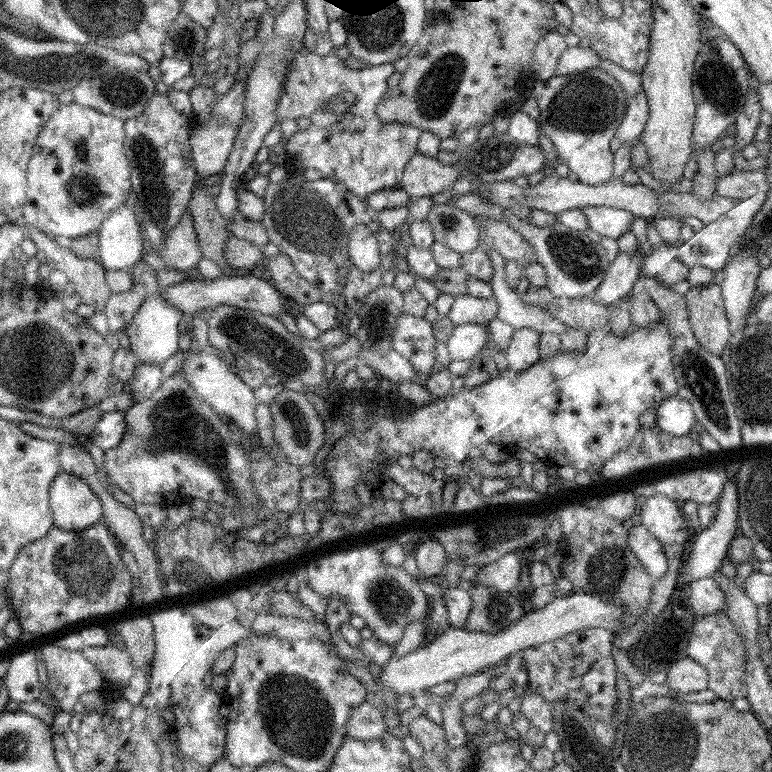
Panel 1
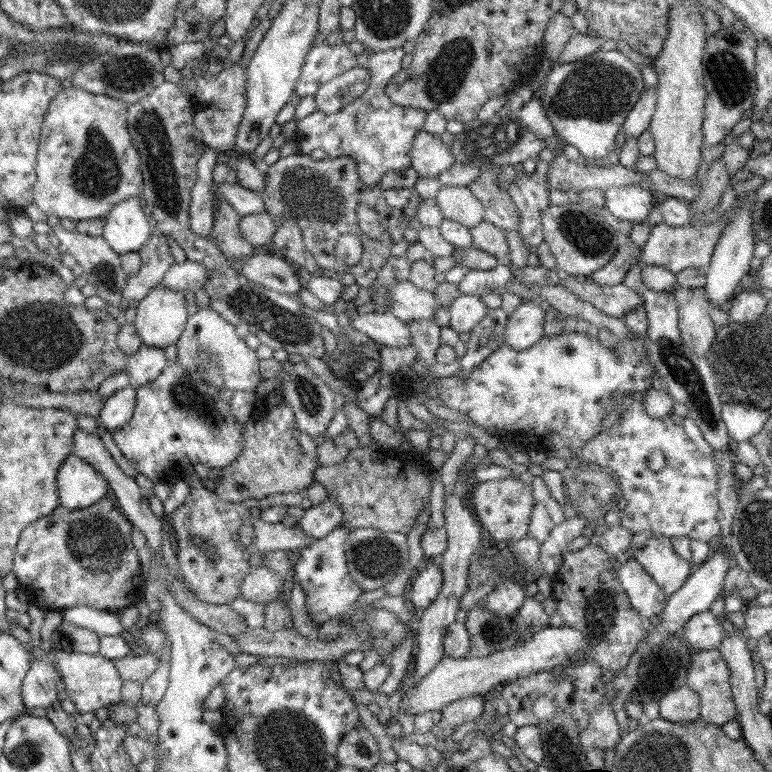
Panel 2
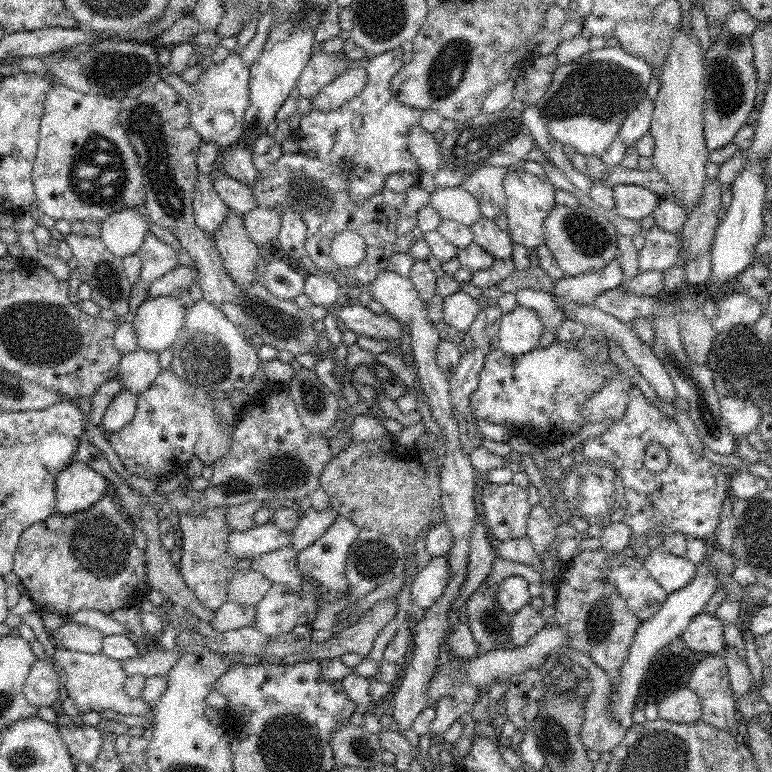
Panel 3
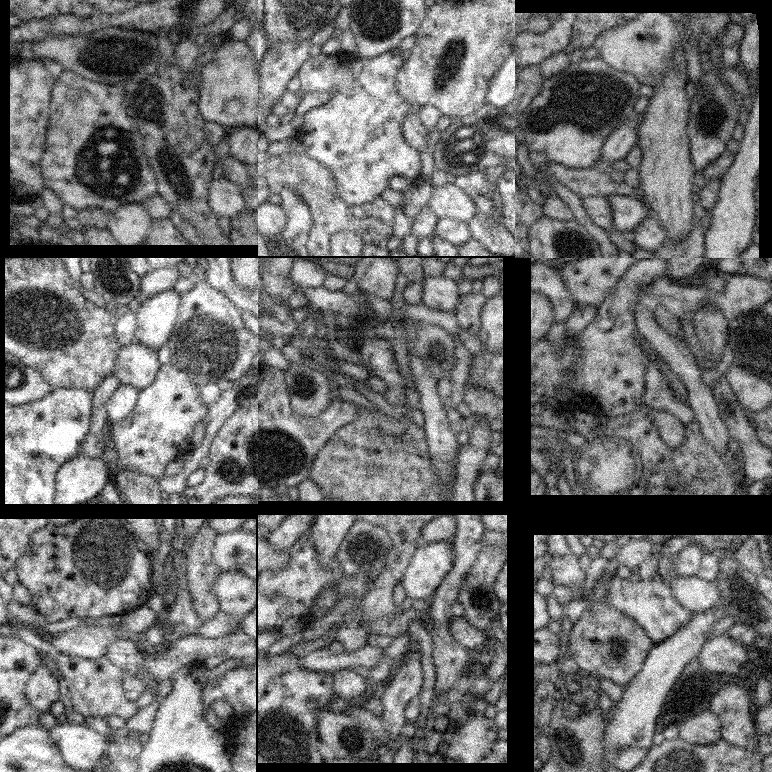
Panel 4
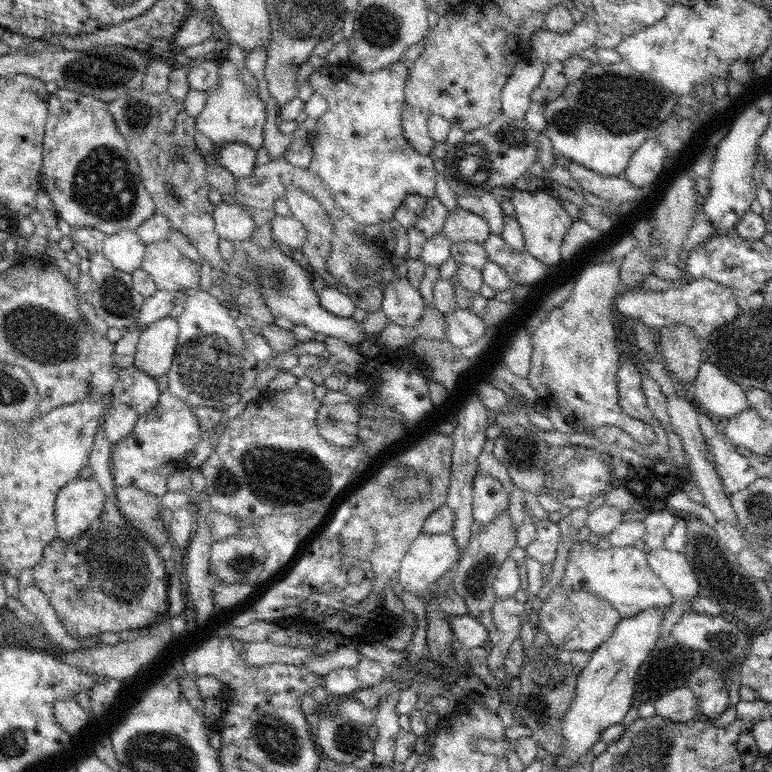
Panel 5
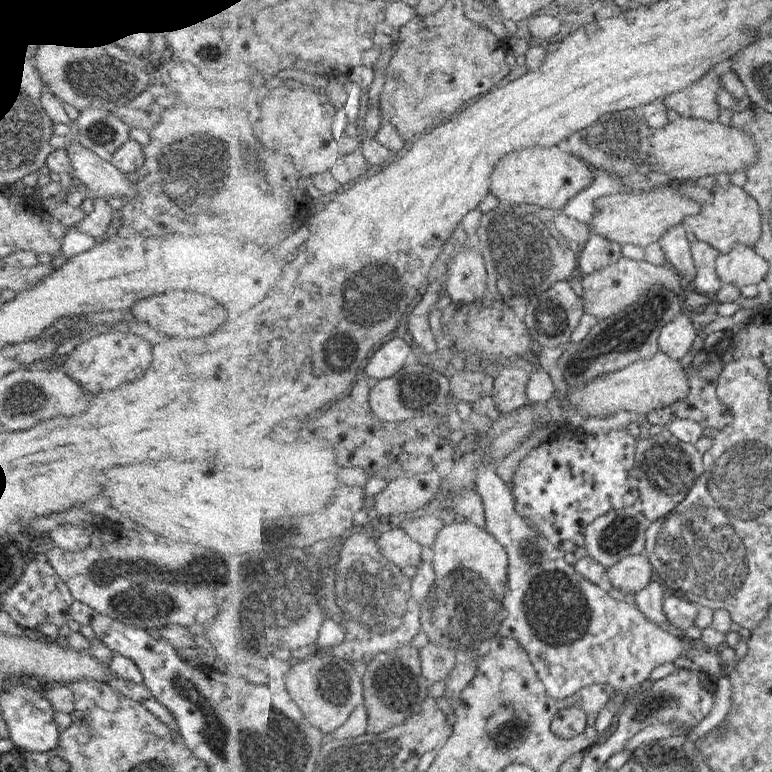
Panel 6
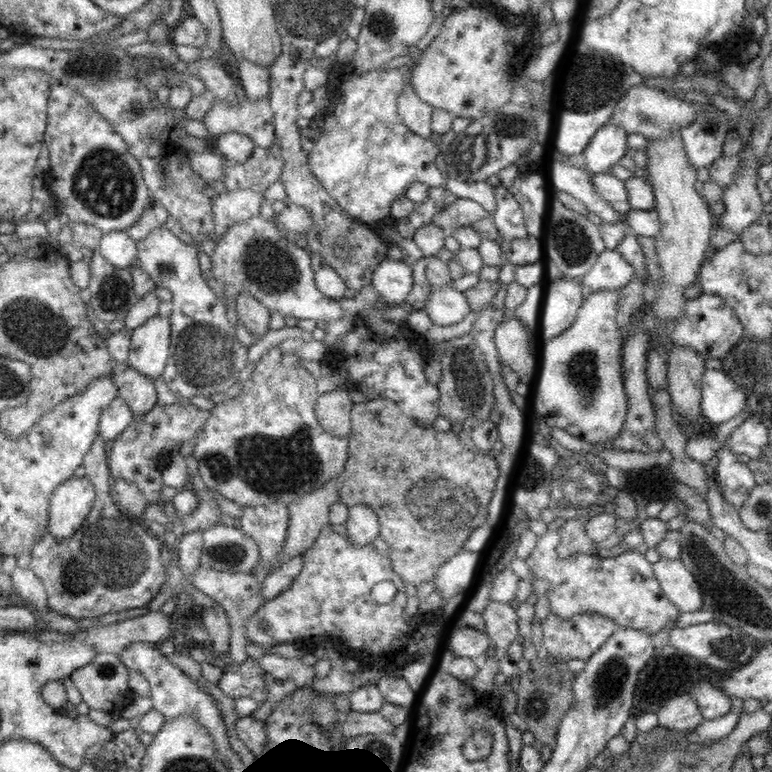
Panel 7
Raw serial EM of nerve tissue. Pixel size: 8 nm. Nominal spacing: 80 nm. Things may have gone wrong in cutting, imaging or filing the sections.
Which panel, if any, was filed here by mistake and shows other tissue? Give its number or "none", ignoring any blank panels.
6

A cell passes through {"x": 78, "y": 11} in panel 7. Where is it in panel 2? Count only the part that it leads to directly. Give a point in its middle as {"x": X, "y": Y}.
{"x": 37, "y": 11}

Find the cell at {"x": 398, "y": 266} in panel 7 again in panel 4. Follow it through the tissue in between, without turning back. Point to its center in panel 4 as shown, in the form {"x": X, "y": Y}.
{"x": 374, "y": 274}

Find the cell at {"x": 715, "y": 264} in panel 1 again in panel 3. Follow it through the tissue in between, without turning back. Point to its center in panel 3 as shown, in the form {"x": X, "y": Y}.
{"x": 661, "y": 252}

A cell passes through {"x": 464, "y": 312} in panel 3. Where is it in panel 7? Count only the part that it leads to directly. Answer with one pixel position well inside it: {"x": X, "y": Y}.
{"x": 447, "y": 306}

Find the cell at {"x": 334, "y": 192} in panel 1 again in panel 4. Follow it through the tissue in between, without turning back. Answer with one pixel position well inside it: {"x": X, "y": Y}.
{"x": 373, "y": 222}

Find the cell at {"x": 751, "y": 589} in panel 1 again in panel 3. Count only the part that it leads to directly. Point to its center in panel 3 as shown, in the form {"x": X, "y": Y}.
{"x": 770, "y": 618}

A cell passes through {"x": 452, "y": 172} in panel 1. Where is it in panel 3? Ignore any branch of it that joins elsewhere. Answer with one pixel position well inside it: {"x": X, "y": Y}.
{"x": 421, "y": 146}

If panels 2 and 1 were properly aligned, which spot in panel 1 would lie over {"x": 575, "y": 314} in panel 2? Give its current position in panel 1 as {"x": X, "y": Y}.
{"x": 568, "y": 341}

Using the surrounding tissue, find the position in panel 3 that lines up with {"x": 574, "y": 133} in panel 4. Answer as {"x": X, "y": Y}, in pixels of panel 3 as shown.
{"x": 588, "y": 121}

